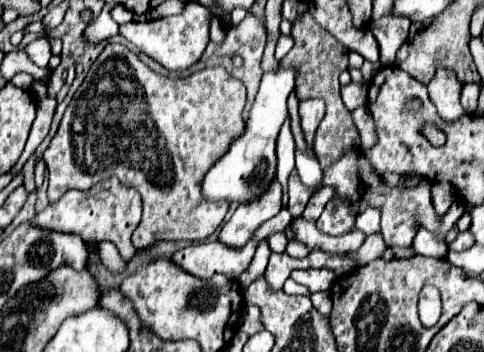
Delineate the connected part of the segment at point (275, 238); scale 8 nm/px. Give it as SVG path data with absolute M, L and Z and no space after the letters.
M274 233L274 235L270 235L268 237L268 245L270 245L270 251L272 253L282 253L284 249L286 249L286 237L284 237L284 233Z

